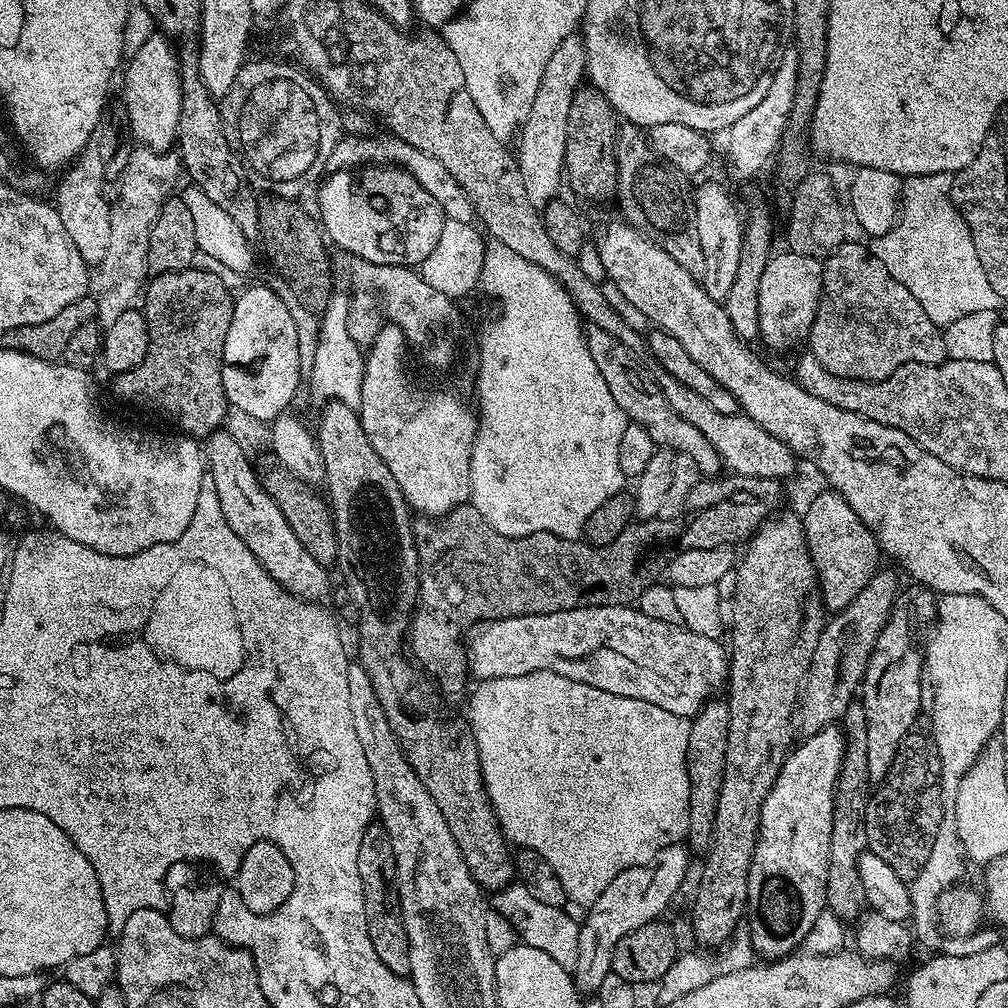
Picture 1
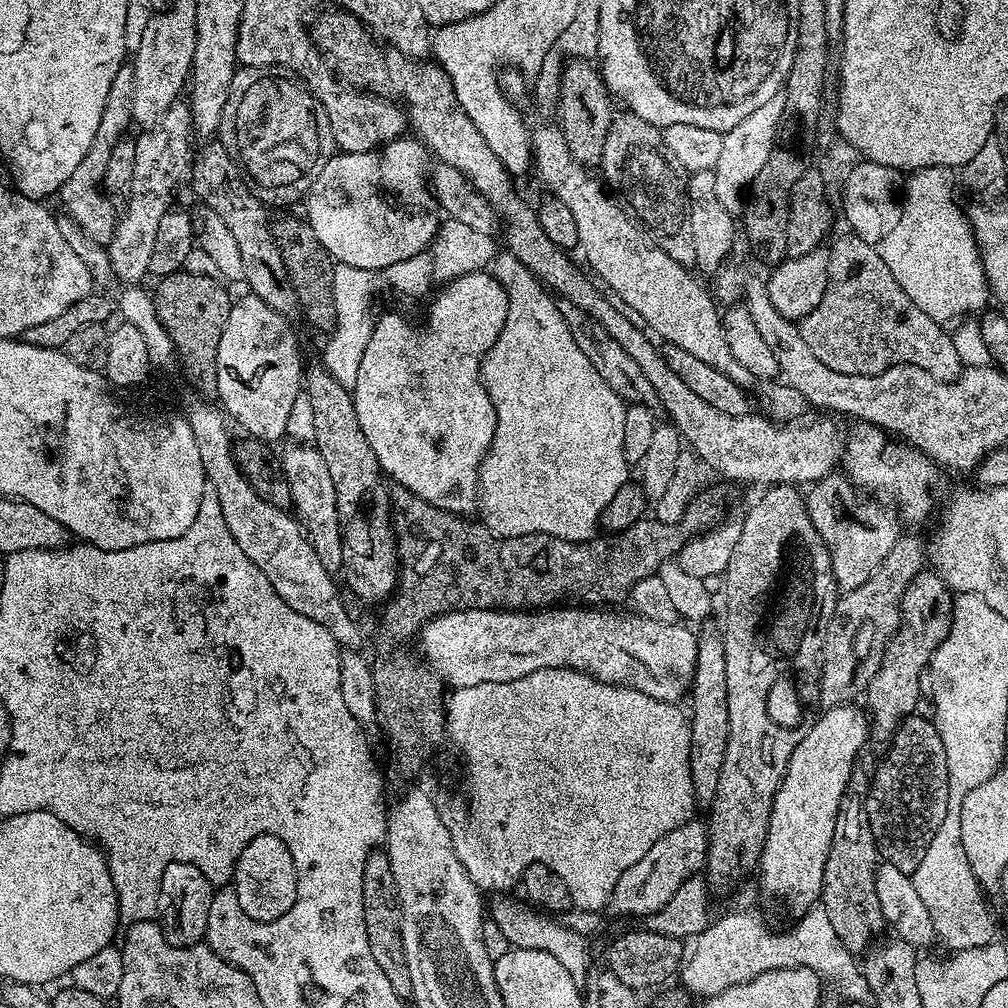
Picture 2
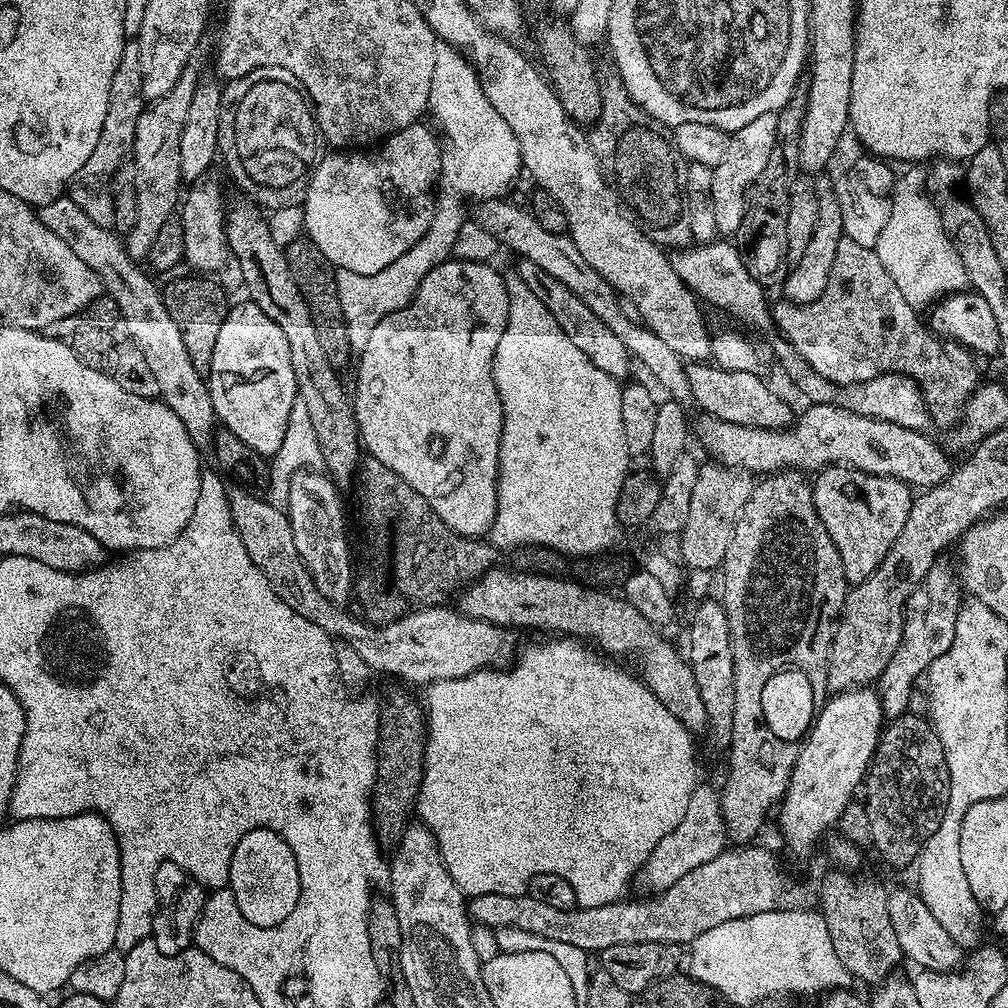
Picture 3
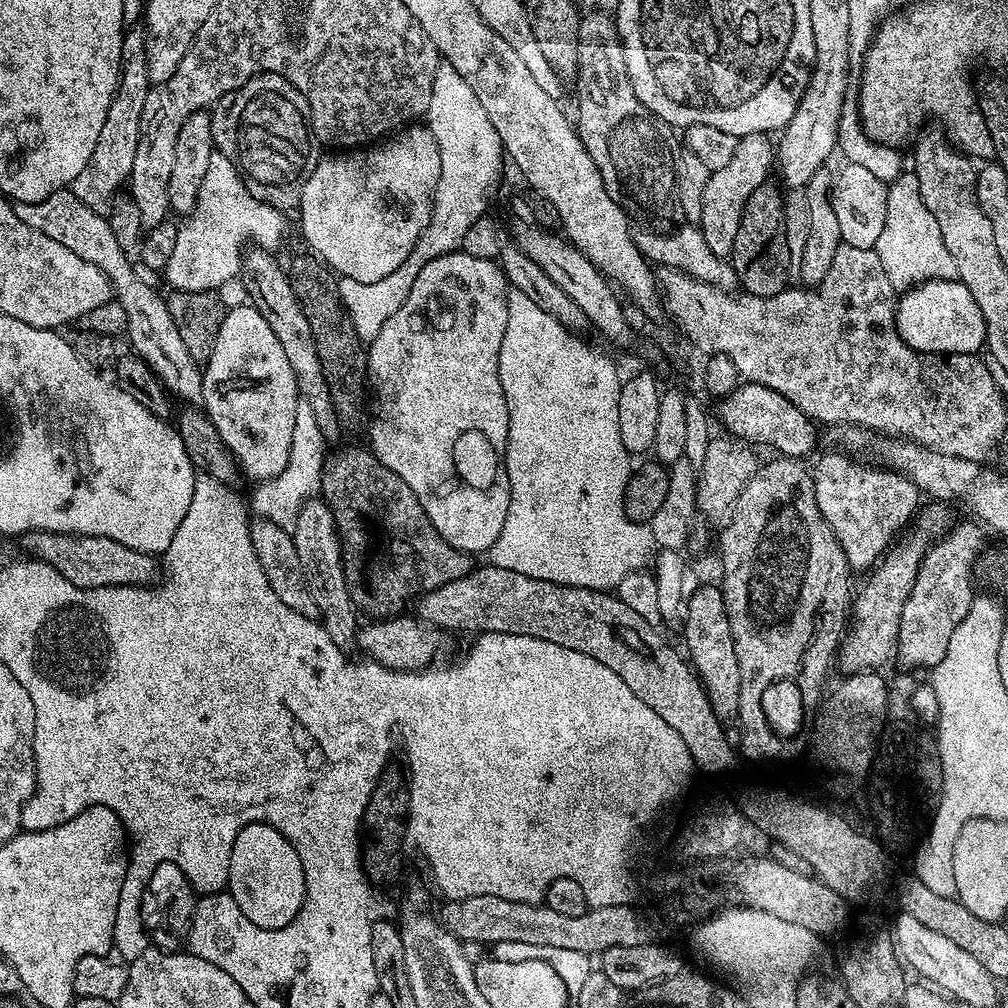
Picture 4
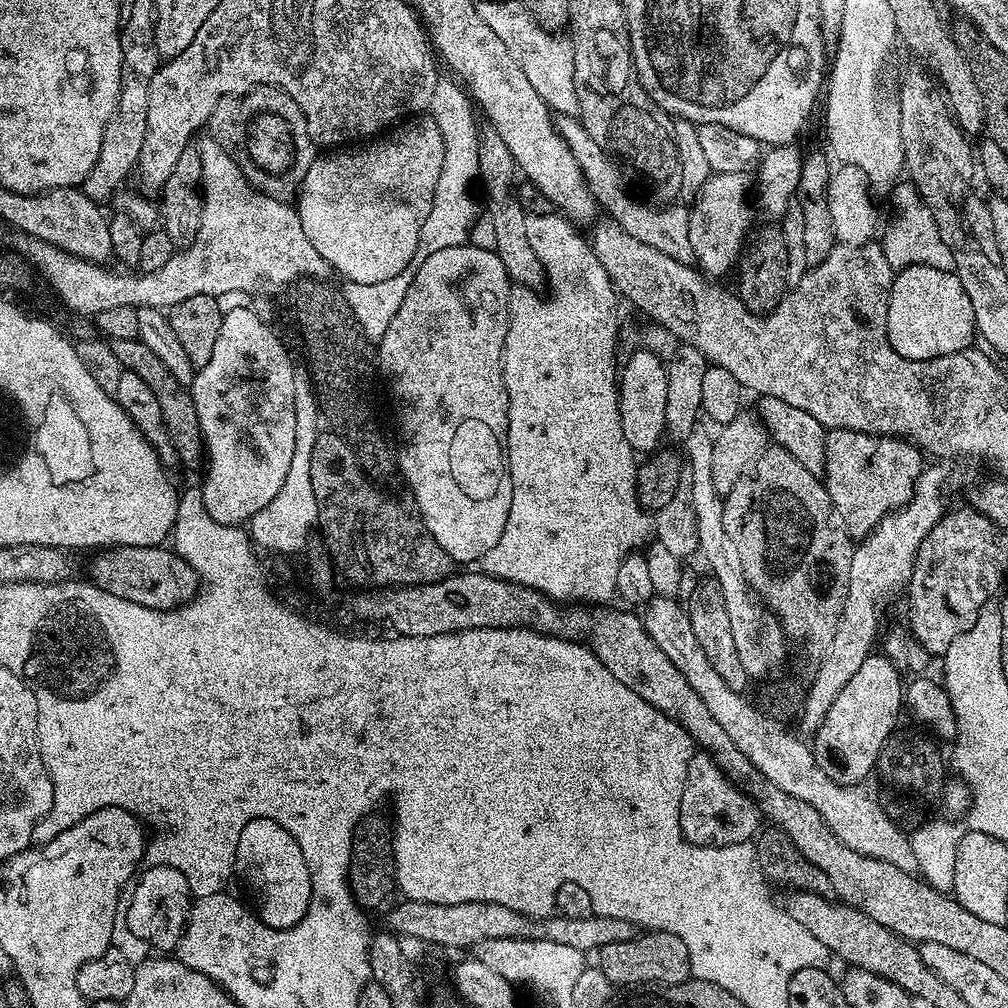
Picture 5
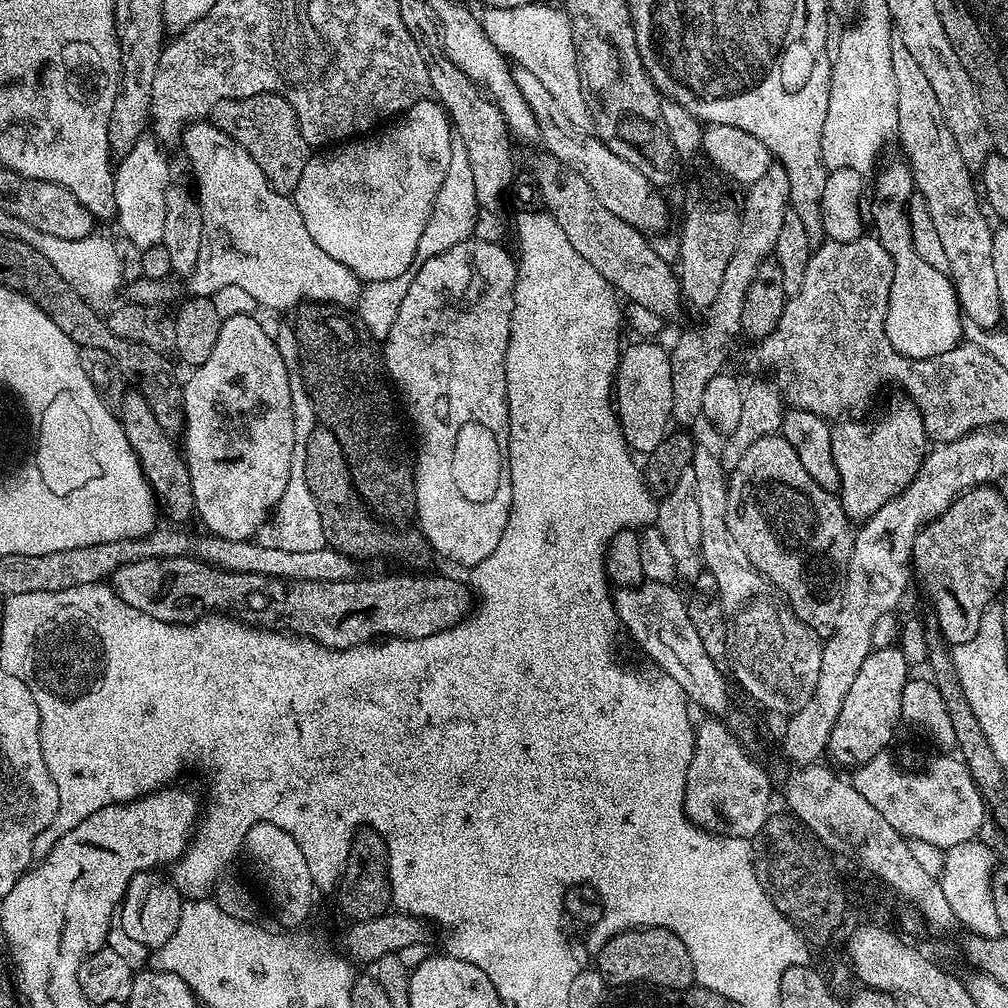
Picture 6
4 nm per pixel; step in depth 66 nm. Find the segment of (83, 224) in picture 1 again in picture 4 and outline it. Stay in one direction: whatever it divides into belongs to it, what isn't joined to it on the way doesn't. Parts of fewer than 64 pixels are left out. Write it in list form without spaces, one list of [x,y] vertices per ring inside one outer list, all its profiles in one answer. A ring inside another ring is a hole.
[[[129,27],[124,33],[122,58],[120,59],[120,81],[116,84],[116,96],[106,110],[106,123],[102,134],[98,134],[98,146],[86,162],[86,170],[74,178],[70,190],[94,214],[108,216],[117,193],[121,191],[120,183],[127,181],[134,170],[134,154],[138,154],[138,138],[142,130],[142,110],[146,106],[149,88],[153,87],[150,74],[146,70],[146,42],[143,27]]]

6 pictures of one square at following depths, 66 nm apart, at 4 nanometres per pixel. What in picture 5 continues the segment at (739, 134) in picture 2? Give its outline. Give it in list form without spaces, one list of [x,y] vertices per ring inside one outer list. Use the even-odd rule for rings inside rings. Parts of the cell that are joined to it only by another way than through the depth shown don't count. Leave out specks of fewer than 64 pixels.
[[[717,172],[709,176],[708,181],[696,193],[694,197],[696,205],[691,205],[688,218],[690,226],[688,241],[692,247],[695,267],[705,277],[724,276],[731,268],[733,271],[737,267],[746,247],[746,237],[749,235],[748,223],[752,220],[748,200],[750,204],[750,180],[743,172],[734,174]]]

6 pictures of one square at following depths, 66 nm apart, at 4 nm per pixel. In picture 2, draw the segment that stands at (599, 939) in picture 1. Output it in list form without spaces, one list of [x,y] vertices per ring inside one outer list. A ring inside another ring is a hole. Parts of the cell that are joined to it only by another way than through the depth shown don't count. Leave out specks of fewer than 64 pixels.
[[[699,818],[687,820],[682,826],[670,830],[670,834],[662,834],[662,838],[658,838],[658,842],[654,842],[654,846],[650,846],[650,850],[646,850],[646,854],[638,858],[638,862],[634,862],[634,866],[630,866],[622,878],[618,878],[612,891],[610,908],[620,916],[640,918],[662,910],[662,906],[674,898],[678,886],[705,867],[707,858],[708,830],[705,821]]]

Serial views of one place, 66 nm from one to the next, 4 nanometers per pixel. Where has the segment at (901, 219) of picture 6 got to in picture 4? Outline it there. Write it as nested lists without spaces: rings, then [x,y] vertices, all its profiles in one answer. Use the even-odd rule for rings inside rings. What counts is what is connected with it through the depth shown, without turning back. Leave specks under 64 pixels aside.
[[[959,279],[925,280],[907,289],[897,301],[896,328],[901,338],[918,352],[948,355],[977,355],[986,342],[986,324],[982,310]]]

